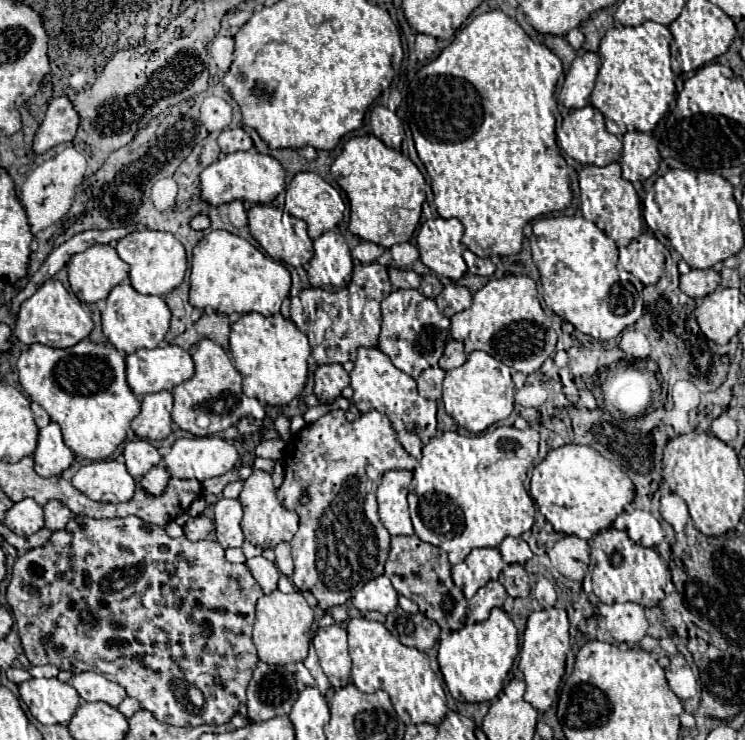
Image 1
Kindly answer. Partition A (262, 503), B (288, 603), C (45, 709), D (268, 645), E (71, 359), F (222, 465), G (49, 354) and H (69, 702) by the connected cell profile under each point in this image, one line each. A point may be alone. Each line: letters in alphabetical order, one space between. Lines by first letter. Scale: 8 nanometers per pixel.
A
B D
C H
E G
F

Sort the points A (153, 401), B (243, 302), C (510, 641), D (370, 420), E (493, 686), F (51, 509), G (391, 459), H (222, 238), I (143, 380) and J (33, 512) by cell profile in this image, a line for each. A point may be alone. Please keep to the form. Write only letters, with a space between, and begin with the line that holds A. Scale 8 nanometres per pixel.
A
B H
C E
D G
F
I
J

